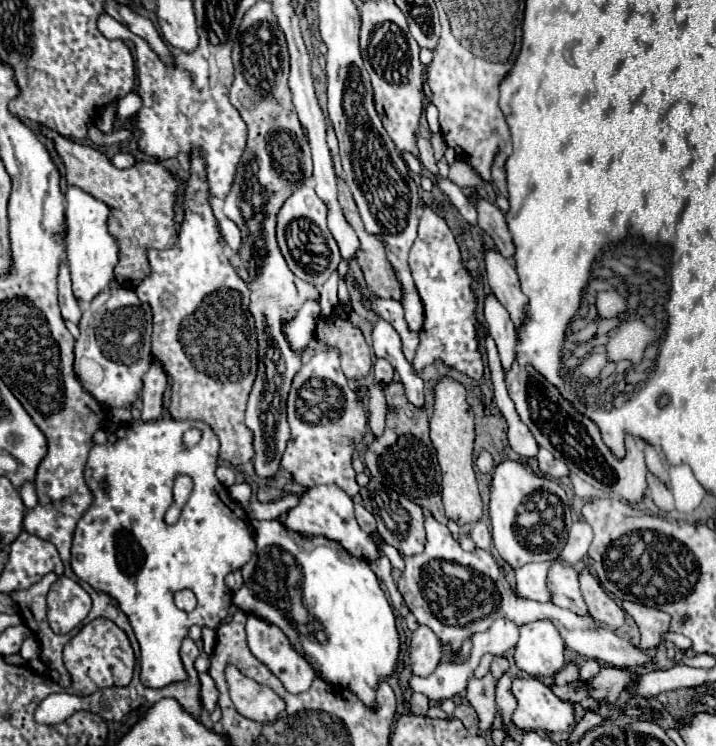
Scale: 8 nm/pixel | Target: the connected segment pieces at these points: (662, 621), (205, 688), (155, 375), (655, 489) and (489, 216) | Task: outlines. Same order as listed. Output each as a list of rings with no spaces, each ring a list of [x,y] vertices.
[[[623,601],[623,609],[635,619],[635,623],[641,629],[641,643],[639,649],[649,649],[659,643],[659,635],[667,631],[671,615],[657,611],[653,607],[647,607],[643,603],[633,603],[633,601]]]
[[[199,673],[199,681],[201,681],[201,691],[199,691],[199,697],[201,697],[201,705],[207,713],[211,713],[217,705],[217,689],[215,689],[215,683],[213,679],[207,675],[207,673]]]
[[[153,361],[149,371],[143,375],[143,391],[141,391],[141,401],[143,401],[141,419],[143,421],[155,421],[161,417],[165,389],[167,389],[167,375],[163,367],[159,367],[159,363]]]
[[[647,471],[647,483],[649,483],[649,493],[651,493],[651,497],[653,497],[653,501],[655,501],[655,505],[657,505],[659,509],[663,509],[663,511],[675,509],[671,491],[669,491],[667,485],[665,485],[663,481],[659,481],[651,471]]]
[[[481,199],[477,203],[477,213],[479,213],[479,227],[493,239],[497,251],[505,257],[511,259],[515,257],[515,243],[511,239],[511,233],[507,231],[507,221],[505,215],[499,211],[499,207],[491,201]]]

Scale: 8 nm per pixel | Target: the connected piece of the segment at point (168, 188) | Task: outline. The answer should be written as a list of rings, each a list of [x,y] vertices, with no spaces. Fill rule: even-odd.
[[[39,125],[39,131],[53,141],[55,151],[65,165],[67,185],[79,187],[79,189],[87,191],[89,195],[93,195],[95,199],[109,205],[111,215],[107,221],[107,229],[111,231],[111,235],[115,235],[115,239],[119,243],[119,263],[115,267],[115,279],[119,285],[123,285],[127,289],[135,289],[135,285],[139,285],[151,273],[145,251],[147,249],[171,249],[177,243],[177,231],[175,231],[175,223],[173,223],[173,205],[175,205],[175,193],[177,193],[177,185],[179,185],[177,179],[171,173],[167,173],[165,167],[159,163],[137,163],[129,169],[117,169],[101,151],[97,151],[93,147],[79,145],[67,137],[59,135],[57,131],[47,129],[45,125]]]

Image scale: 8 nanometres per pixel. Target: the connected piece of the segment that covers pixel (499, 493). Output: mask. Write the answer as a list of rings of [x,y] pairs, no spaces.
[[[505,459],[501,461],[499,465],[493,467],[493,479],[489,483],[489,491],[491,491],[491,499],[489,499],[489,517],[491,517],[491,533],[493,533],[493,545],[497,549],[497,553],[501,555],[501,559],[505,563],[509,563],[509,567],[513,569],[519,569],[521,565],[525,563],[531,563],[531,561],[547,561],[547,559],[555,559],[561,551],[561,545],[557,543],[543,543],[543,551],[539,547],[539,551],[535,549],[529,549],[525,545],[521,545],[515,537],[515,519],[517,519],[517,507],[521,503],[525,503],[527,495],[531,495],[533,491],[541,489],[541,487],[547,487],[547,481],[553,481],[553,479],[547,479],[547,477],[541,477],[537,475],[529,461],[523,461],[523,459]]]

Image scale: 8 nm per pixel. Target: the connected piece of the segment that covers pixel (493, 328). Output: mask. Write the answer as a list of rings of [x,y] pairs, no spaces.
[[[495,297],[485,299],[485,321],[489,327],[489,335],[493,337],[493,341],[497,345],[497,351],[499,351],[499,357],[503,363],[503,371],[509,371],[511,363],[513,363],[517,331],[511,323],[507,309]]]

